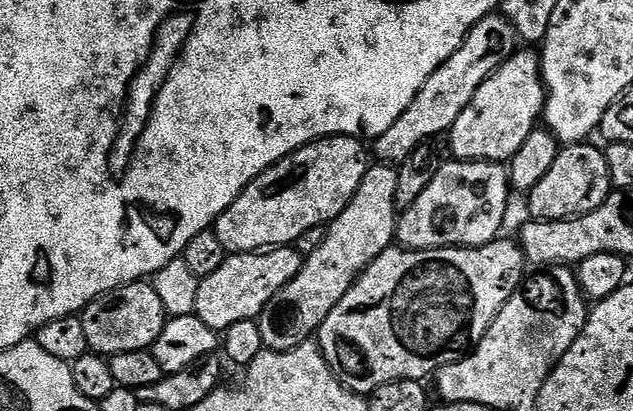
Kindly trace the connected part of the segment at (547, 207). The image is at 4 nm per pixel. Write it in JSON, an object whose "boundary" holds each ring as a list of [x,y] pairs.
{"boundary":[[[594,143],[568,144],[560,147],[549,174],[537,182],[537,186],[526,197],[530,219],[568,220],[574,216],[584,216],[611,197],[613,191],[609,178],[609,162],[602,147],[594,148]]]}

